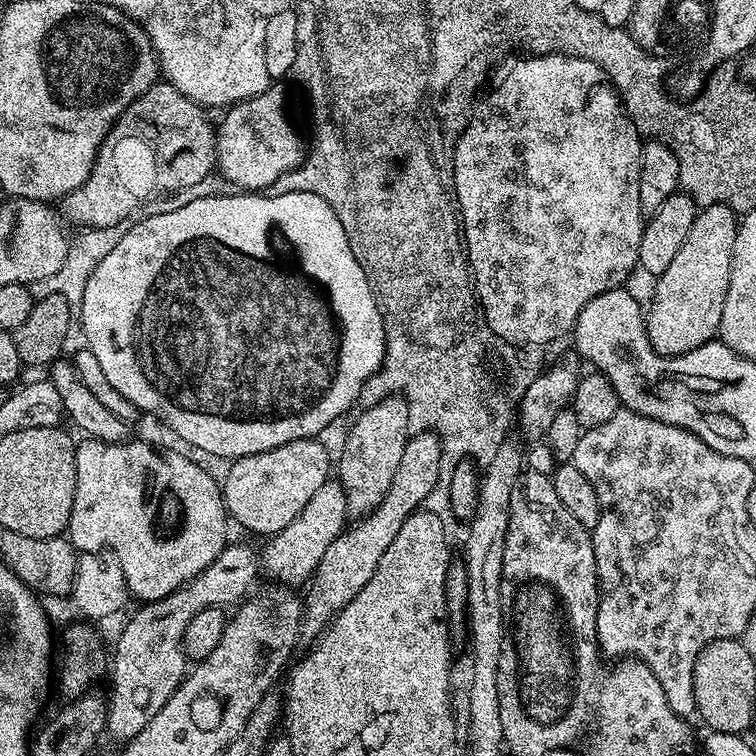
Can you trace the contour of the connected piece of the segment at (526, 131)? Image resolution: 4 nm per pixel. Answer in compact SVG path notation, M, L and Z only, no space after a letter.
M547 52L545 56L528 54L520 59L524 60L510 65L508 73L477 99L472 115L468 117L468 125L462 130L454 150L454 186L468 266L472 269L476 298L488 323L488 332L495 339L497 336L512 344L508 346L548 346L551 340L559 336L567 337L571 333L582 310L588 307L591 300L598 298L598 294L608 288L621 287L625 283L624 279L632 271L637 271L646 223L642 206L638 202L642 137L620 103L616 89L608 83L608 76L594 62L577 56L564 56L560 52Z

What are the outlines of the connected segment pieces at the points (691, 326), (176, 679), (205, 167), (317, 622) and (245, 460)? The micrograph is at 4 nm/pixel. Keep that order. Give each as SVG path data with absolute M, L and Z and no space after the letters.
M725 204L700 208L678 255L670 266L666 266L661 276L655 277L656 289L652 292L652 301L646 304L644 325L650 346L654 346L659 356L685 356L690 350L698 350L698 346L717 339L722 322L722 306L726 306L726 290L730 290L730 266L737 223L737 213Z
M229 543L220 551L218 558L202 570L194 579L178 592L172 592L164 600L144 602L140 609L129 618L116 640L116 649L110 652L110 677L112 676L112 696L108 701L107 735L119 742L132 740L162 706L174 694L186 675L186 655L184 635L196 612L204 608L219 608L235 605L249 595L256 571L262 568L262 560L248 544Z
M157 83L144 92L120 115L114 127L106 134L96 155L90 178L62 201L62 216L69 225L81 224L81 229L114 226L122 218L132 216L139 204L144 204L155 192L176 192L200 184L216 168L215 123L208 121L209 113L182 94L173 84Z
M418 432L409 435L406 450L402 450L402 462L398 462L398 474L394 474L394 482L390 482L390 490L386 490L386 498L382 498L382 502L378 502L378 506L368 515L359 517L351 526L345 527L340 536L334 538L334 542L330 542L326 554L322 554L322 562L318 562L316 571L310 577L310 583L307 585L308 597L305 595L302 600L304 617L300 620L300 634L305 641L319 640L332 623L332 619L353 600L358 590L362 590L362 586L366 586L366 582L370 582L370 578L374 578L374 570L378 570L378 562L382 562L382 554L386 554L390 542L394 542L398 530L402 530L402 522L406 522L406 518L410 518L410 514L414 514L423 505L420 503L435 490L436 483L440 480L440 468L442 469L441 456L442 446L436 433Z
M313 438L286 442L231 461L224 480L222 476L224 507L229 517L248 532L257 532L263 538L275 536L302 514L302 506L330 479L328 460L330 453Z

